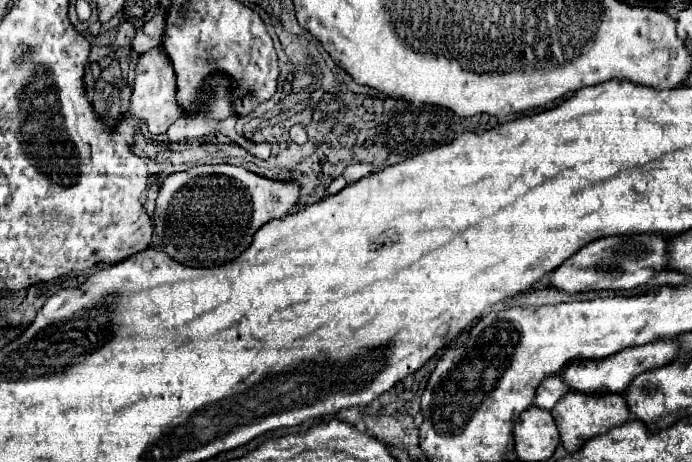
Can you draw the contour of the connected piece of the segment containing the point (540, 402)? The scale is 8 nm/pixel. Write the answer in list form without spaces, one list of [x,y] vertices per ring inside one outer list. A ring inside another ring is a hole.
[[[548,376],[548,380],[542,380],[536,394],[534,394],[534,406],[536,408],[544,408],[544,410],[552,410],[554,404],[568,392],[568,388],[564,388],[564,382],[560,380],[560,376]]]

